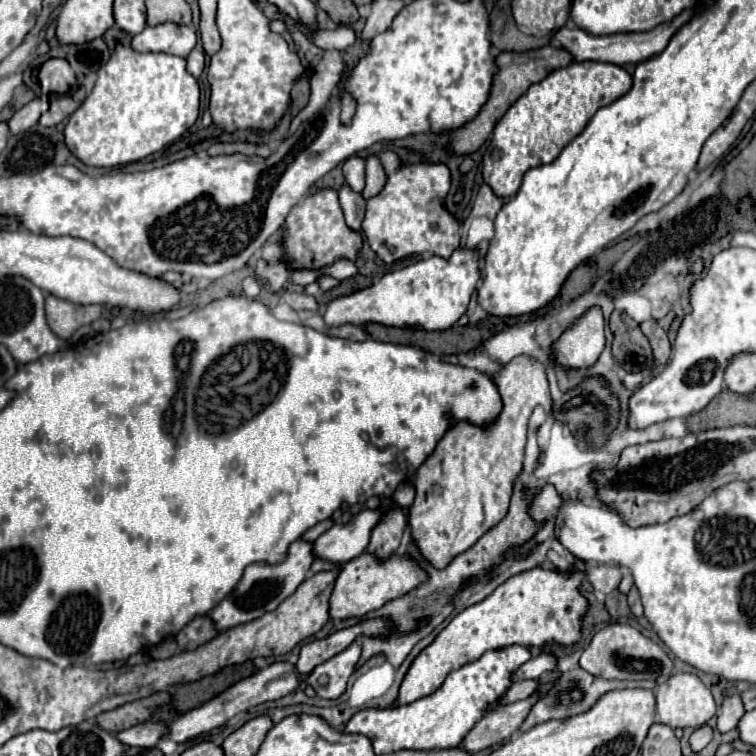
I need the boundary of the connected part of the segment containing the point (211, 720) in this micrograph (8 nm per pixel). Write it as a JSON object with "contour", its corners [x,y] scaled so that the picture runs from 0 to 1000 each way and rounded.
{"contour":[[[362,876],[352,886],[344,886],[325,899],[317,899],[315,905],[304,907],[302,913],[296,913],[294,918],[280,923],[278,929],[267,931],[265,937],[251,939],[241,950],[222,958],[222,974],[220,976],[230,979],[230,981],[246,981],[251,976],[259,976],[262,971],[270,971],[270,968],[278,968],[288,960],[296,960],[296,955],[310,950],[315,942],[325,942],[333,934],[341,934],[341,931],[349,931],[349,929],[357,929],[357,926],[368,926],[368,923],[373,923],[384,915],[389,915],[394,907],[397,907],[397,902],[394,902],[392,878],[386,878],[386,876]]]}

